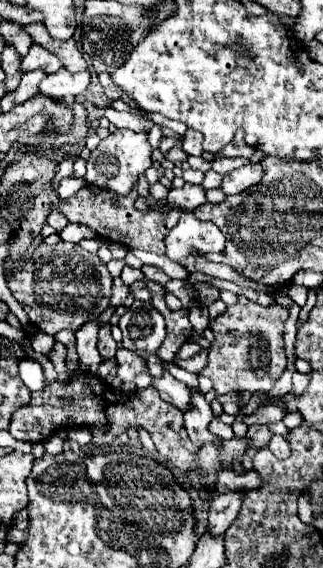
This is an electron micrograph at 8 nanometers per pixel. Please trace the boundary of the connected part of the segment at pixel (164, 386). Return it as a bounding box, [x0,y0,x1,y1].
[152,372,192,412]

